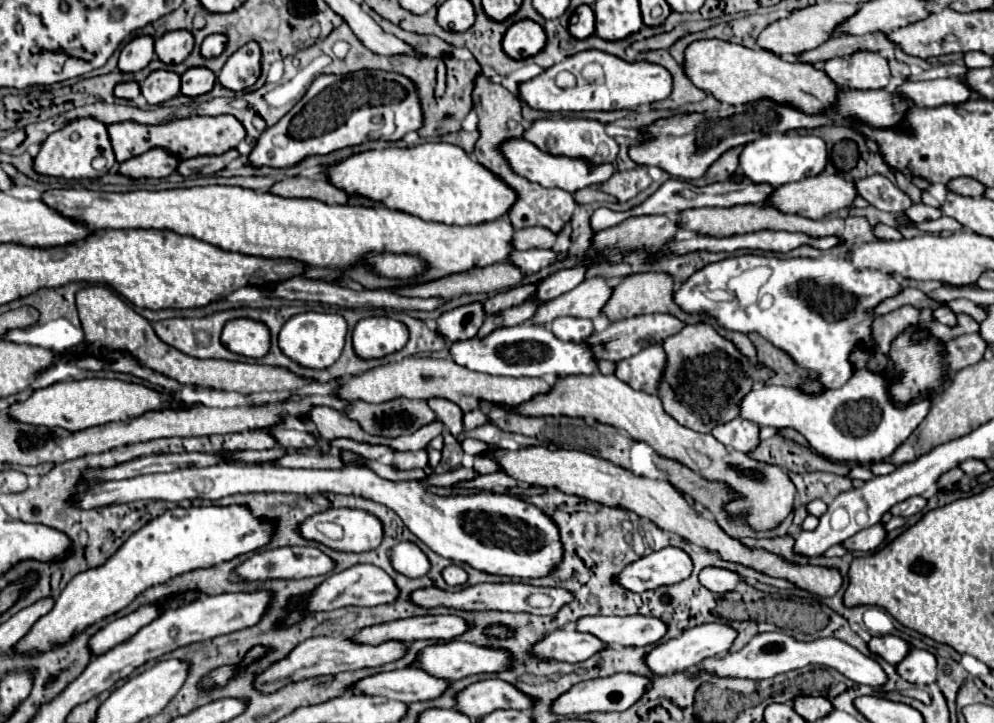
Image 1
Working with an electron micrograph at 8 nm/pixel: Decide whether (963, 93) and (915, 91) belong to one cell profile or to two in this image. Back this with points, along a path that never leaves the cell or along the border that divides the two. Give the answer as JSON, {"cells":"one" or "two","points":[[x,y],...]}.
{"cells":"one","points":[[939,90]]}

